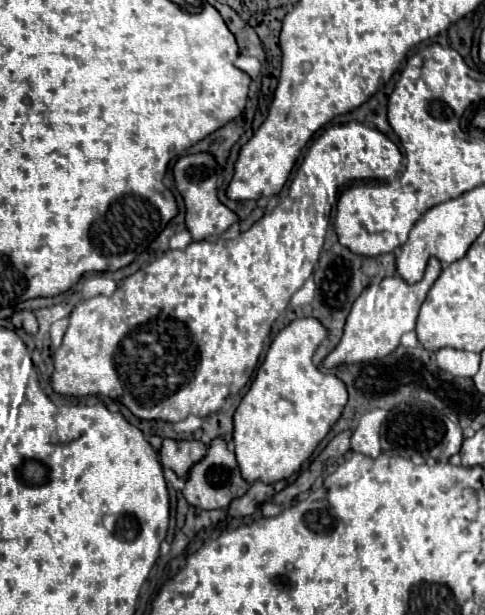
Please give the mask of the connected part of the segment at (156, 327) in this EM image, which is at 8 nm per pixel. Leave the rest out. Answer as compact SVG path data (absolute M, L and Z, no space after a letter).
M360 122L329 125L314 140L314 144L308 148L306 158L304 158L302 166L298 168L296 178L290 184L290 194L270 214L262 216L250 230L239 232L237 236L233 236L230 233L230 229L228 229L216 242L200 240L200 242L188 244L186 250L168 250L164 256L160 256L154 262L150 262L144 270L138 270L136 274L124 278L122 284L118 286L118 290L110 298L108 296L94 296L90 300L80 302L74 308L74 312L70 314L70 326L68 326L68 330L64 334L62 346L54 354L52 388L62 396L88 396L88 394L110 396L114 400L120 400L124 406L128 406L128 410L134 416L144 418L144 420L180 422L190 414L208 416L208 414L218 412L224 406L228 396L237 395L248 384L248 380L250 380L250 376L256 370L256 364L260 360L264 340L270 334L272 322L286 310L286 306L290 304L292 294L310 278L310 274L314 270L314 264L320 258L320 250L322 250L328 229L328 220L330 220L332 207L337 201L339 189L343 189L345 184L360 180L394 180L396 172L400 174L400 170L402 170L402 154L398 150L398 146L388 136L384 136L380 130L368 128L368 126L360 124Z

